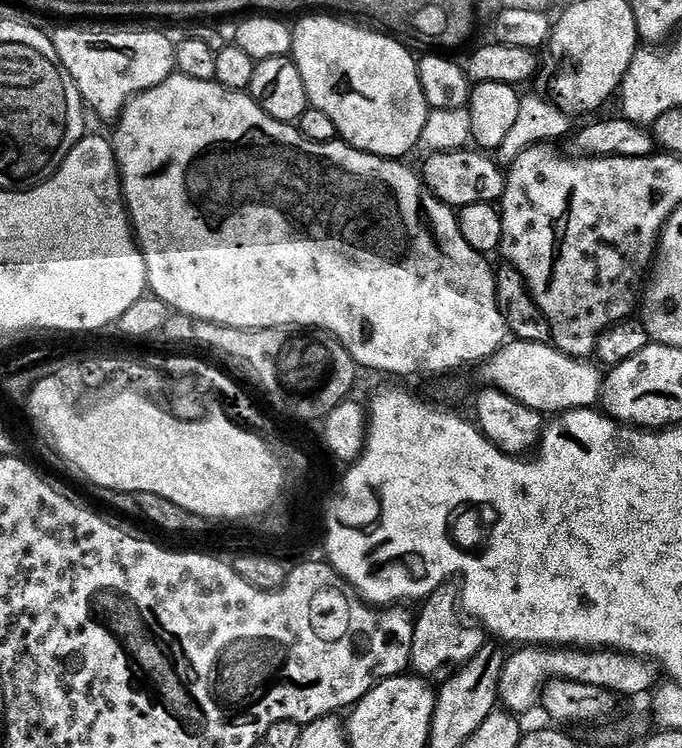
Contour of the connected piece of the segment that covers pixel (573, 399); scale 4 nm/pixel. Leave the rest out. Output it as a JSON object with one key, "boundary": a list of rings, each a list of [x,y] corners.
{"boundary":[[[516,338],[487,361],[486,369],[492,379],[489,381],[522,402],[522,406],[530,406],[530,410],[541,414],[559,414],[575,412],[578,408],[595,409],[601,403],[606,376],[595,363],[588,363],[592,362],[559,352],[551,343]]]}

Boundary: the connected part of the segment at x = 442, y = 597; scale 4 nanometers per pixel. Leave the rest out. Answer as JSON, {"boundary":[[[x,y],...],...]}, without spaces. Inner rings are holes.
{"boundary":[[[449,582],[437,588],[423,601],[414,630],[410,668],[415,675],[428,682],[445,682],[451,679],[486,647],[485,633],[471,623],[468,625],[460,621],[462,612],[458,607],[458,588],[454,585],[455,583]],[[436,644],[440,644],[440,648],[436,648]]]}

